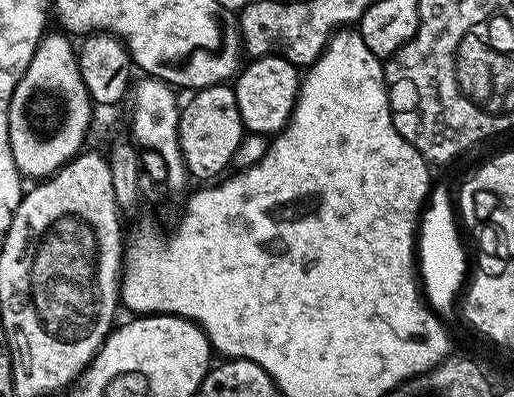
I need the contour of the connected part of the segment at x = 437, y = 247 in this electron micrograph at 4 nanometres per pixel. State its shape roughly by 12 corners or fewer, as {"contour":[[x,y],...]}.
{"contour":[[435,184],[419,224],[418,271],[444,319],[466,281],[451,191]]}

